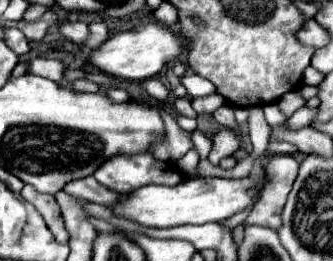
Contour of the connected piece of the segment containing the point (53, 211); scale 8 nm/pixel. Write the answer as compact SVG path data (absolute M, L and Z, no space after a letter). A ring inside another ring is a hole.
M25 184L23 190L21 190L21 196L31 202L37 212L43 216L43 220L47 222L49 230L53 232L55 240L67 244L67 230L63 226L63 218L61 218L61 210L59 210L59 204L55 202L55 198L51 194L39 194L35 188L31 188L31 184Z

